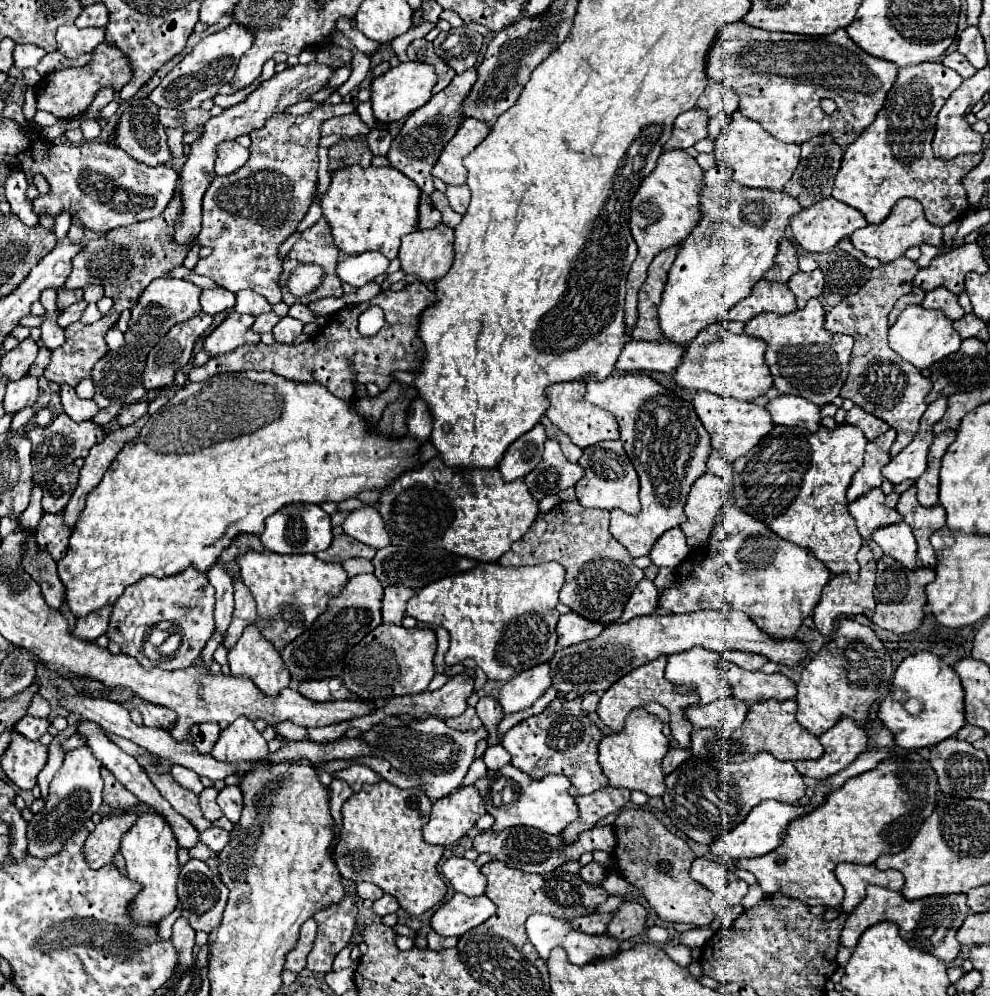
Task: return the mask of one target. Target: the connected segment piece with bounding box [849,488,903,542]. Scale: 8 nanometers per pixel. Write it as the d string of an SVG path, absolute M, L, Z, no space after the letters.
M875 488L873 492L867 492L865 498L849 504L849 514L855 518L855 526L865 542L871 540L877 528L903 520L897 510L889 510L885 506L885 494L881 492L881 488Z

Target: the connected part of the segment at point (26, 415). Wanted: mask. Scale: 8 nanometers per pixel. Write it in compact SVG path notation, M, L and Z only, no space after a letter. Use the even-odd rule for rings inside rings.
M25 408L25 410L21 410L17 416L13 416L13 420L11 420L11 424L9 424L9 432L15 432L15 430L21 430L25 424L27 424L27 420L33 416L33 408Z

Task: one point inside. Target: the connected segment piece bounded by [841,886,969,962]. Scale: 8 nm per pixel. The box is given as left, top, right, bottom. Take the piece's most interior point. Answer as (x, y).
(930, 925)

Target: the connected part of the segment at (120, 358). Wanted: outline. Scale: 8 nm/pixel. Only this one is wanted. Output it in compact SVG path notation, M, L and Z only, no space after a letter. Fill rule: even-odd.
M157 278L145 288L137 306L131 310L133 314L129 320L129 328L125 332L125 346L119 350L109 350L101 360L97 360L97 364L91 370L95 386L93 400L97 402L99 408L107 408L111 402L133 404L143 400L147 390L143 388L141 374L151 348L157 344L157 340L161 340L161 336L165 336L165 332L169 332L173 324L189 320L189 316L201 312L199 292L201 292L199 286L175 278Z

